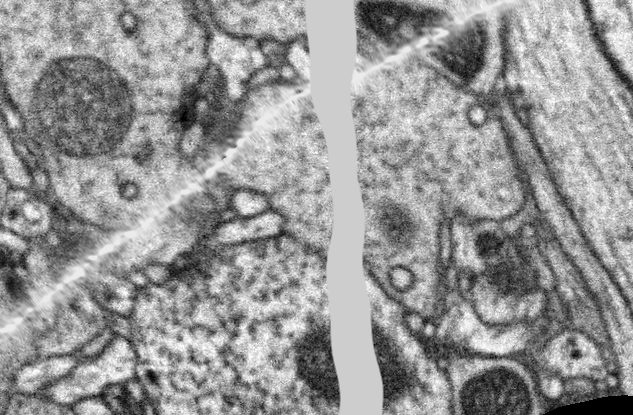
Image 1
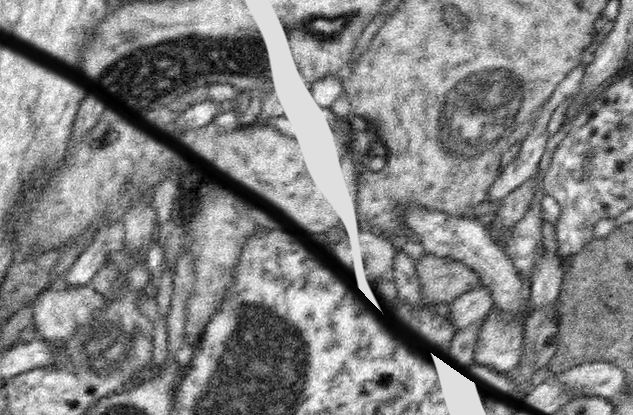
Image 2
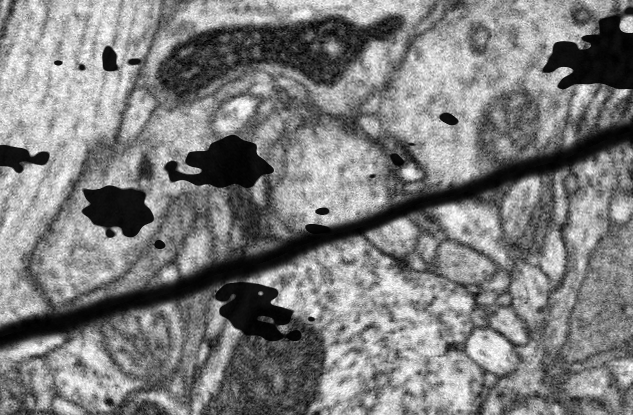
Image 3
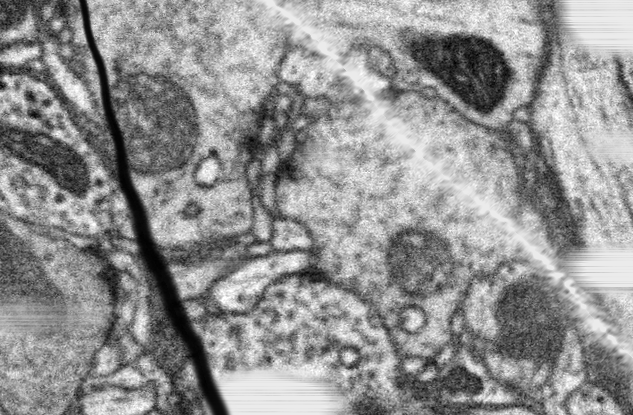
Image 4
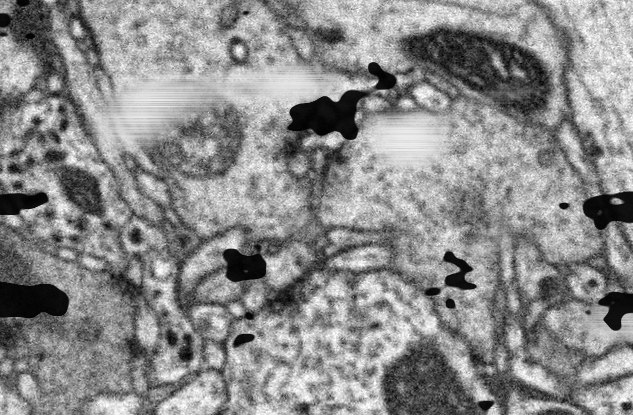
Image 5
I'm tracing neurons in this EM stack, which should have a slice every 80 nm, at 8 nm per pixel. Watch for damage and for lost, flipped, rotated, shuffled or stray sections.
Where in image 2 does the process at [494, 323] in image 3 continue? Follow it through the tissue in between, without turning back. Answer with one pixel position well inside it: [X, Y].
[498, 343]

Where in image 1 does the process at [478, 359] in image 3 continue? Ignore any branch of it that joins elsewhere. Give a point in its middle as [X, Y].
[118, 364]

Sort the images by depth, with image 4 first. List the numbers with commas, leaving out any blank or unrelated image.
4, 1, 5, 2, 3

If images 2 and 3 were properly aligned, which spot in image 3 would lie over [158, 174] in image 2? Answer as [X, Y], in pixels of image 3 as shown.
[207, 222]

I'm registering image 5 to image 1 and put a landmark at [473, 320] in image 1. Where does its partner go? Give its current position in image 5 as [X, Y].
[532, 363]

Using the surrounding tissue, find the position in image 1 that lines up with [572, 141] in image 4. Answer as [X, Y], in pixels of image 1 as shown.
[549, 104]

